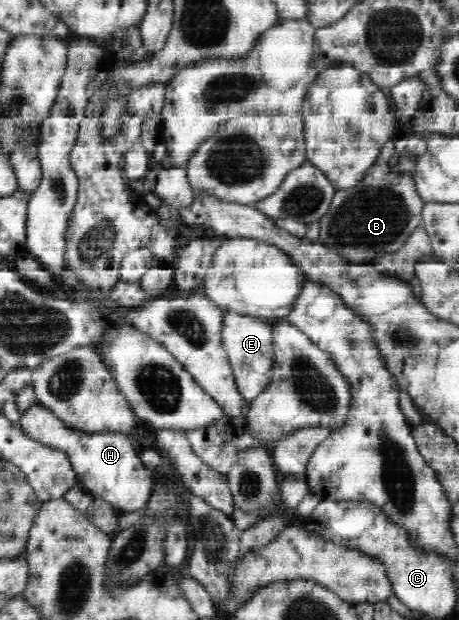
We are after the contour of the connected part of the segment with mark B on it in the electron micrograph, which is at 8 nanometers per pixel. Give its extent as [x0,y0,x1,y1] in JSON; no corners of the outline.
[315,141,426,263]

